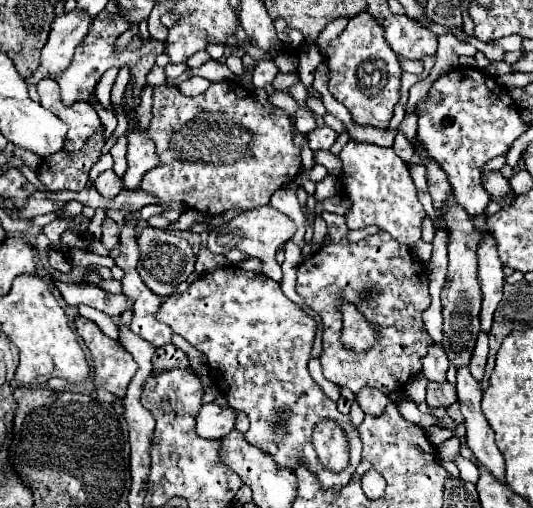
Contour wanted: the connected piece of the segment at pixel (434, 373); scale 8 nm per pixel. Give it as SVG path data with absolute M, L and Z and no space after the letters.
M433 344L429 348L429 352L421 360L421 364L423 364L423 374L427 376L429 382L437 382L437 384L445 384L447 382L445 380L445 372L449 368L449 360L447 360L445 352L437 344Z

